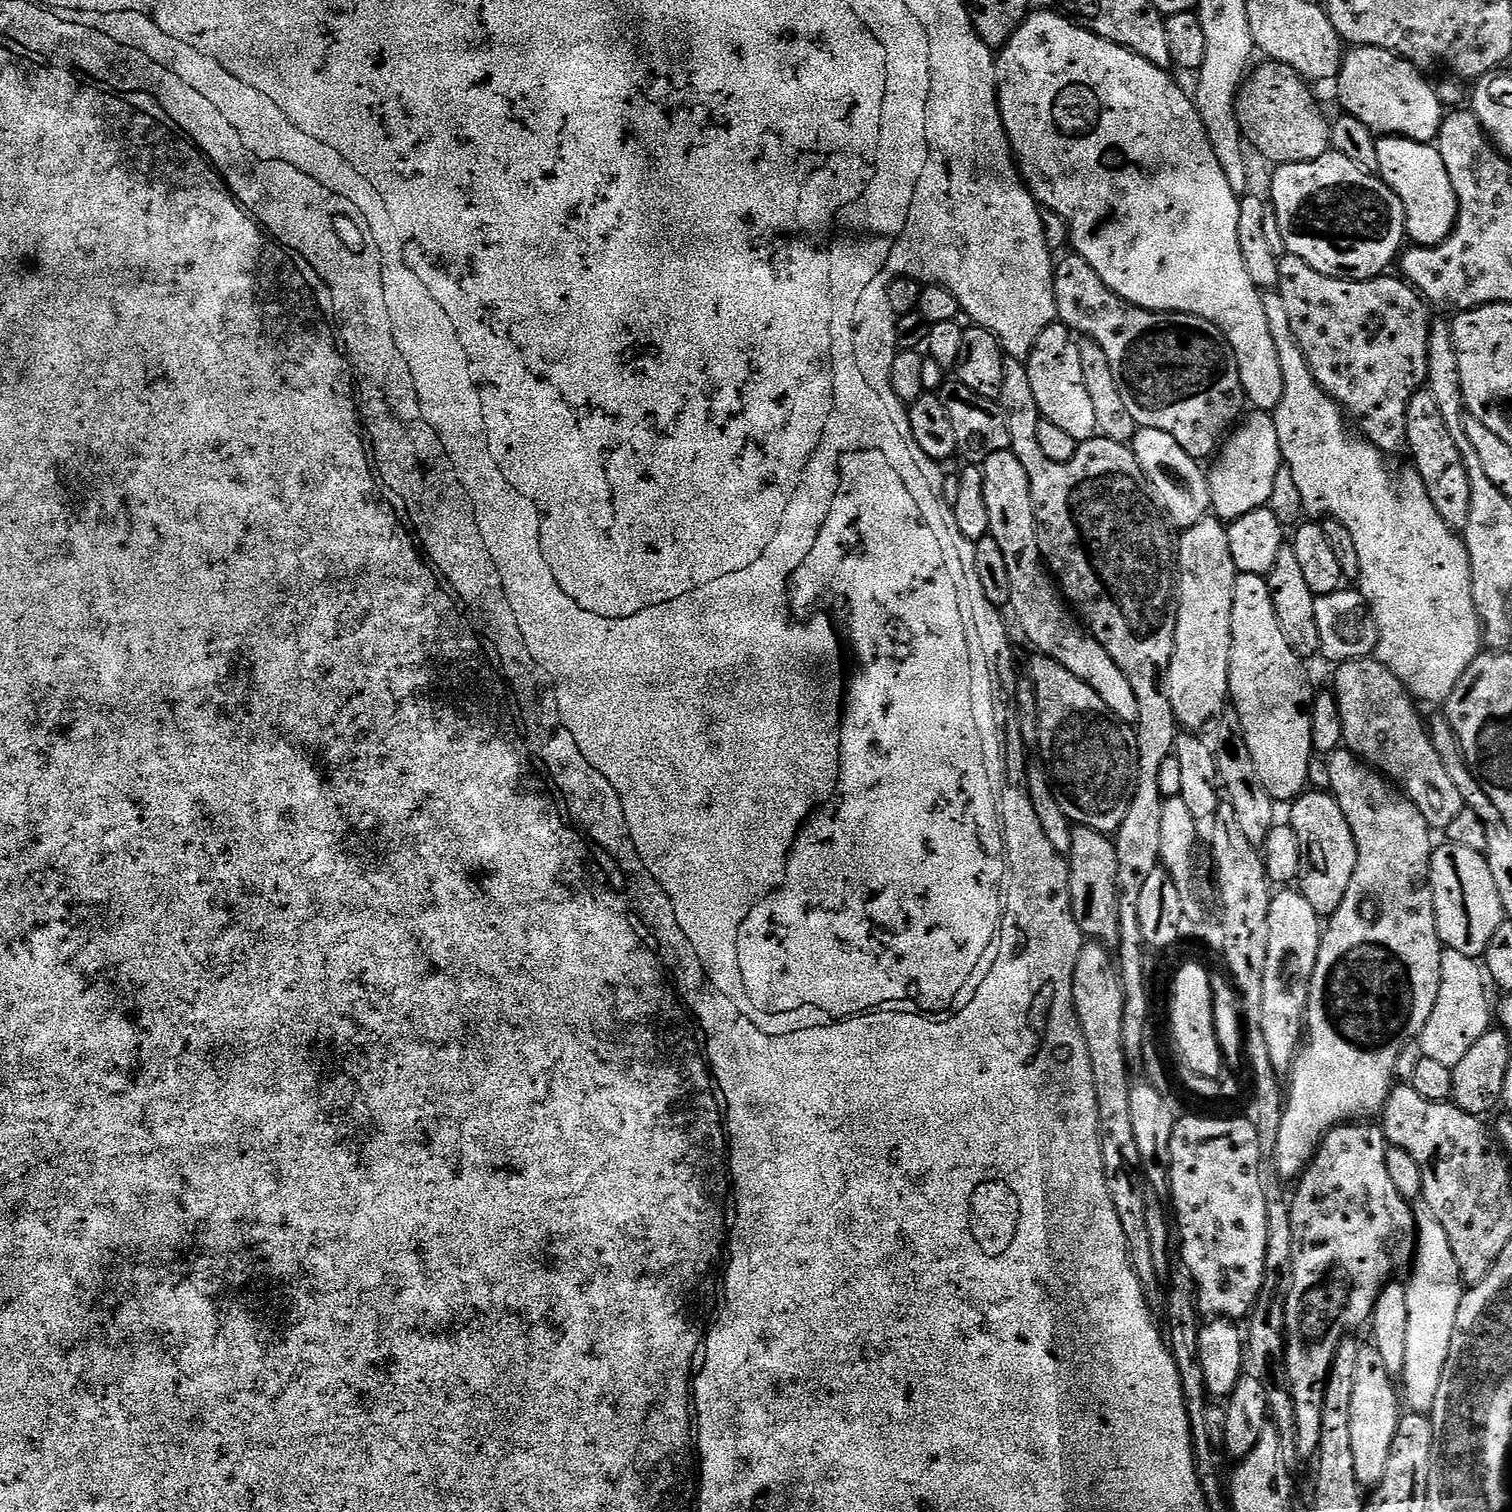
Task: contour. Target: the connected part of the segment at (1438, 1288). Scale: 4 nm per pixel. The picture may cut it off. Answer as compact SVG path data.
M1423 1202L1417 1203L1414 1213L1415 1240L1417 1239L1416 1265L1412 1268L1408 1289L1403 1293L1406 1298L1406 1360L1402 1373L1404 1379L1402 1396L1403 1399L1404 1396L1408 1399L1409 1409L1428 1410L1432 1406L1440 1363L1452 1333L1456 1307L1462 1295L1462 1287L1460 1288L1462 1269L1450 1250L1450 1242L1446 1238L1446 1230L1442 1230L1442 1222L1434 1218L1430 1206L1426 1206Z

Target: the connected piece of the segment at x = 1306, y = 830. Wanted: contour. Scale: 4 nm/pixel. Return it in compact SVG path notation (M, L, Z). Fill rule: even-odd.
M1305 790L1291 801L1290 823L1294 834L1298 834L1300 847L1300 874L1298 890L1314 906L1321 918L1330 918L1338 910L1358 862L1356 839L1342 814L1342 806L1328 790Z

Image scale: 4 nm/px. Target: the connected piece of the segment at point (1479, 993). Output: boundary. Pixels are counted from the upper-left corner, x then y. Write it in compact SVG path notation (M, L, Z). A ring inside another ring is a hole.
M1449 947L1441 951L1440 985L1436 988L1430 1004L1432 1013L1420 1032L1419 1051L1423 1055L1438 1058L1438 1062L1451 1066L1473 1042L1489 1031L1490 1004L1488 1008L1488 992L1484 989L1484 980L1486 984L1485 973L1473 957Z

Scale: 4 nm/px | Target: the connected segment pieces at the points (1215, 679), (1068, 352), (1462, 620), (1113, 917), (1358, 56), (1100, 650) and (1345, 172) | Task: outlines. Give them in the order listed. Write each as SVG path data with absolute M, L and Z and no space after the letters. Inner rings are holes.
M1209 514L1183 529L1178 536L1178 587L1176 597L1176 633L1174 654L1168 667L1166 691L1170 706L1176 715L1176 723L1184 730L1200 730L1203 724L1217 719L1229 703L1228 671L1232 649L1232 607L1234 606L1234 582L1238 575L1234 558L1230 554L1230 538L1225 521Z
M1053 322L1034 342L1032 353L1028 355L1028 377L1030 390L1034 390L1036 411L1054 426L1059 426L1070 438L1077 442L1091 440L1097 435L1098 418L1086 382L1082 379L1082 358L1078 354L1077 337L1071 328Z
M1265 291L1263 298L1266 322L1270 322L1270 335L1273 336L1274 346L1278 350L1278 366L1282 366L1282 378L1284 379L1282 402L1278 402L1274 413L1276 429L1278 430L1278 442L1280 443L1280 455L1283 463L1294 474L1294 483L1298 485L1298 490L1302 493L1304 512L1308 514L1310 512L1328 512L1324 514L1327 514L1333 520L1340 520L1346 526L1346 530L1350 530L1350 535L1354 538L1354 546L1358 546L1358 562L1360 563L1358 591L1367 600L1380 635L1376 643L1375 659L1386 665L1401 680L1405 688L1412 693L1413 697L1419 698L1421 701L1423 701L1422 699L1429 700L1430 703L1439 705L1441 701L1448 697L1450 690L1454 690L1458 678L1467 670L1470 662L1474 662L1474 658L1479 656L1482 651L1480 616L1476 613L1476 607L1474 606L1470 558L1464 545L1463 535L1453 525L1449 524L1447 520L1444 520L1442 514L1434 506L1434 502L1430 502L1426 486L1422 482L1422 478L1417 474L1415 467L1407 466L1408 468L1400 468L1395 472L1388 465L1388 460L1384 457L1387 455L1381 449L1370 443L1363 435L1357 434L1355 431L1352 433L1348 429L1349 421L1346 419L1344 409L1321 388L1320 383L1316 381L1314 374L1308 368L1308 360L1304 357L1304 351L1300 349L1299 342L1296 341L1294 334L1290 330L1290 318L1286 314L1286 302L1282 302L1279 291Z
M1096 828L1072 829L1072 848L1066 854L1068 862L1068 889L1072 899L1072 917L1085 937L1099 940L1105 946L1120 942L1120 919L1118 918L1118 858L1116 846Z
M1381 48L1351 49L1352 53L1343 57L1340 74L1334 81L1336 92L1340 95L1340 104L1347 115L1358 118L1373 133L1381 137L1405 136L1408 140L1416 140L1419 144L1427 144L1435 141L1440 134L1440 123L1446 115L1445 105L1440 103L1440 93L1435 87L1428 85L1428 80L1423 71L1416 65L1404 60L1401 56L1395 56L1393 52L1387 52Z
M995 452L983 461L984 489L986 490L986 510L990 514L990 535L997 540L1002 555L1009 568L1010 608L1020 619L1020 628L1028 635L1037 653L1051 656L1070 674L1086 682L1114 710L1114 714L1127 724L1135 725L1138 718L1138 698L1126 682L1126 674L1118 670L1114 658L1092 637L1091 632L1082 627L1073 609L1066 603L1057 581L1040 558L1040 547L1036 537L1034 506L1030 498L1030 482L1022 462L1013 452Z
M1331 150L1301 164L1281 164L1275 171L1270 208L1278 218L1278 230L1282 230L1287 255L1302 258L1314 266L1314 270L1327 276L1351 274L1356 278L1371 278L1391 269L1388 268L1391 264L1393 267L1406 244L1404 207L1398 194L1390 190L1379 175L1350 162L1350 158L1342 153Z

